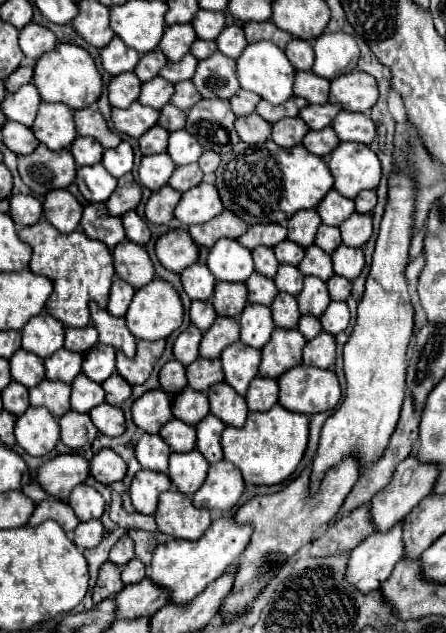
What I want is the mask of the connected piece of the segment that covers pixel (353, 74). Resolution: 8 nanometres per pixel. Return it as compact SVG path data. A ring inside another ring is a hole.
M350 71L330 81L330 103L342 105L344 111L368 113L378 99L376 79L362 71Z

